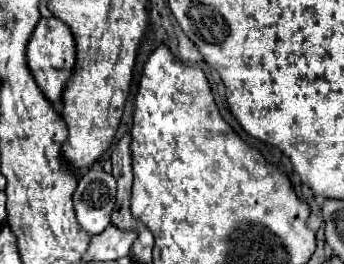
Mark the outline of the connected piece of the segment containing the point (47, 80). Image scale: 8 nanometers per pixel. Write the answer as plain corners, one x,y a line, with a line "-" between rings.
41,18
27,46
27,62
45,98
51,102
61,102
65,82
69,82
69,78
73,76
75,62
75,42
71,30
59,18

